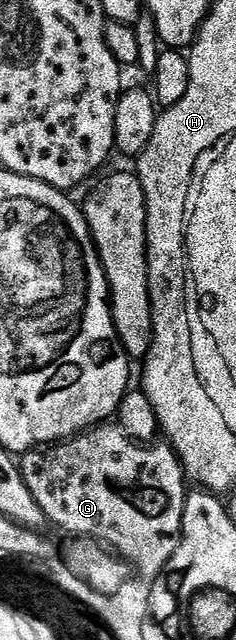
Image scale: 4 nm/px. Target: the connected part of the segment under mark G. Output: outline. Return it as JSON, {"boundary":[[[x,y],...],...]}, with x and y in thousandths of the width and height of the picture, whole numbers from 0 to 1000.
{"boundary":[[[424,661],[250,692],[140,698],[81,716],[76,725],[144,786],[161,786],[208,816],[305,833],[288,836],[386,836],[623,905],[657,905],[708,888],[763,847],[788,775],[780,731],[725,695],[564,689],[487,663]]]}

